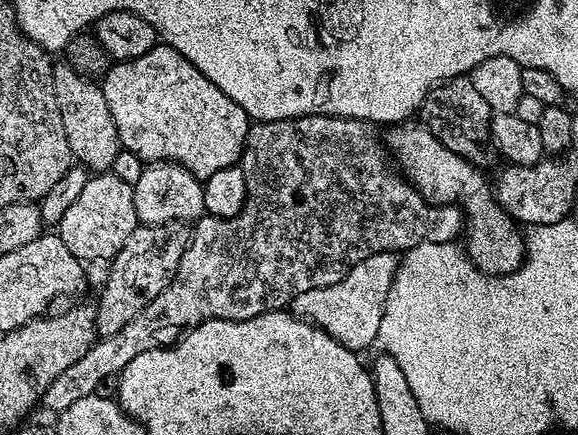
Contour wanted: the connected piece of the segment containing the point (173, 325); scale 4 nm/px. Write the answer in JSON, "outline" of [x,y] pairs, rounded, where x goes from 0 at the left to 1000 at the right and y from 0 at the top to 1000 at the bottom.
{"outline":[[[524,264],[514,274],[443,278],[431,290],[422,354],[412,377],[426,407],[426,471],[419,490],[396,503],[355,490],[337,506],[336,538],[294,655],[209,761],[168,777],[121,848],[100,857],[80,894],[74,933],[83,933],[92,949],[121,940],[137,915],[168,906],[178,871],[206,864],[239,811],[296,793],[327,756],[356,738],[412,738],[462,715],[483,715],[497,708],[516,674],[529,674],[529,664],[578,655],[595,641],[599,625],[633,591],[663,577],[697,582],[725,559],[780,559],[791,547],[794,483],[779,471],[742,467],[697,400],[678,395],[661,375],[657,359],[668,352],[668,338],[656,329],[645,285],[628,274],[573,267],[569,301],[554,301],[554,283],[548,267]]]}

